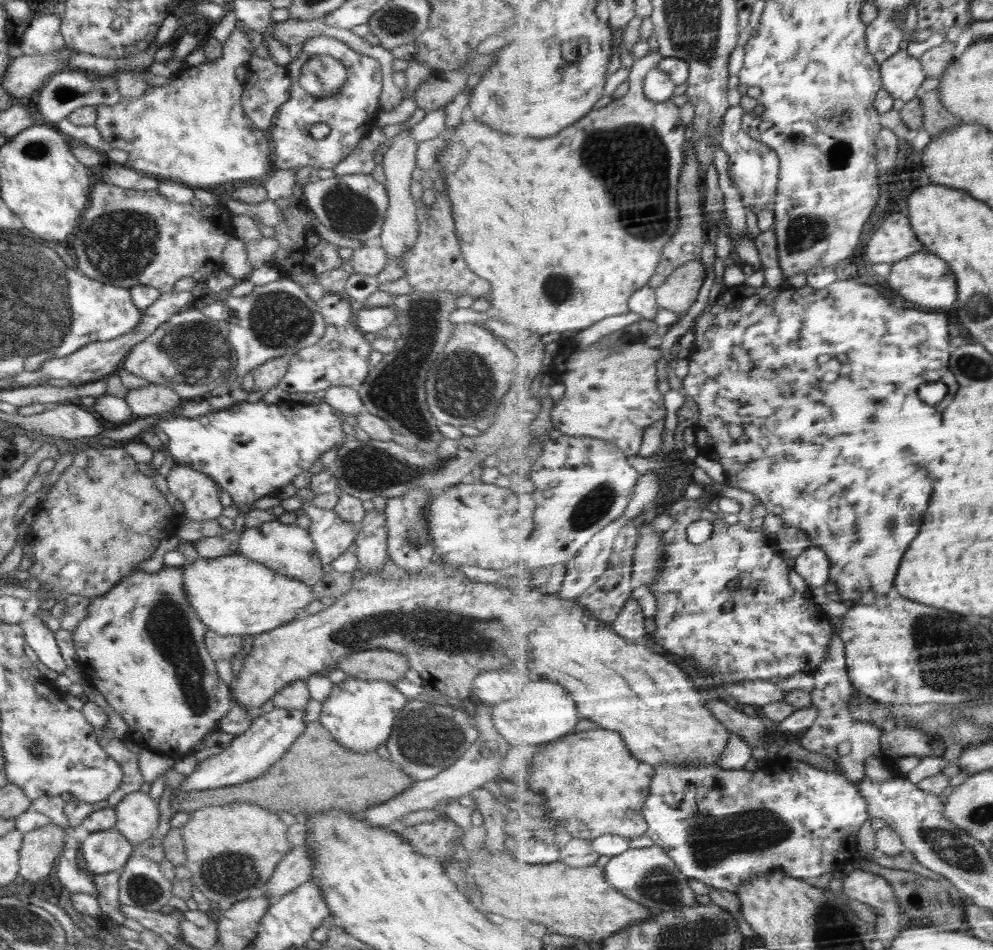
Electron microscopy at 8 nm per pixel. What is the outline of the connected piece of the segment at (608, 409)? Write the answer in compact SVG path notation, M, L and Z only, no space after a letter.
M571 335L562 336L561 343L561 351L551 361L552 376L558 378L557 382L562 382L562 389L557 390L556 404L552 408L551 417L557 434L600 438L614 442L626 451L627 455L638 456L646 430L652 424L666 419L668 414L664 396L658 388L658 360L662 358L662 350L659 347L648 346L647 342L616 349L614 345L604 345L600 341L582 350Z

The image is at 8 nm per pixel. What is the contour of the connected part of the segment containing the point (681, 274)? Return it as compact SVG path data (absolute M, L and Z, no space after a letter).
M701 259L681 266L657 288L659 306L679 314L691 313L694 304L701 296L707 278L708 266Z

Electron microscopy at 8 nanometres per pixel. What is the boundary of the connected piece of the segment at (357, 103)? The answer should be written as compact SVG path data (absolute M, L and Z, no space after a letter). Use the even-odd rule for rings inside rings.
M319 35L304 41L300 54L296 56L296 60L286 64L286 68L291 80L290 98L280 106L272 127L267 131L272 140L274 169L298 170L313 166L312 170L316 172L323 168L334 168L358 146L370 127L376 125L378 113L381 111L381 65L374 58L360 54L337 38ZM316 122L324 122L331 128L324 139L314 139L310 134L310 126Z

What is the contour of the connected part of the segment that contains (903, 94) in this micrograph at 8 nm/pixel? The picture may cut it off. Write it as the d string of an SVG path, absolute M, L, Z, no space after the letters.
M904 47L896 56L886 60L881 66L885 88L897 99L913 101L925 84L928 75L921 60L914 58Z

